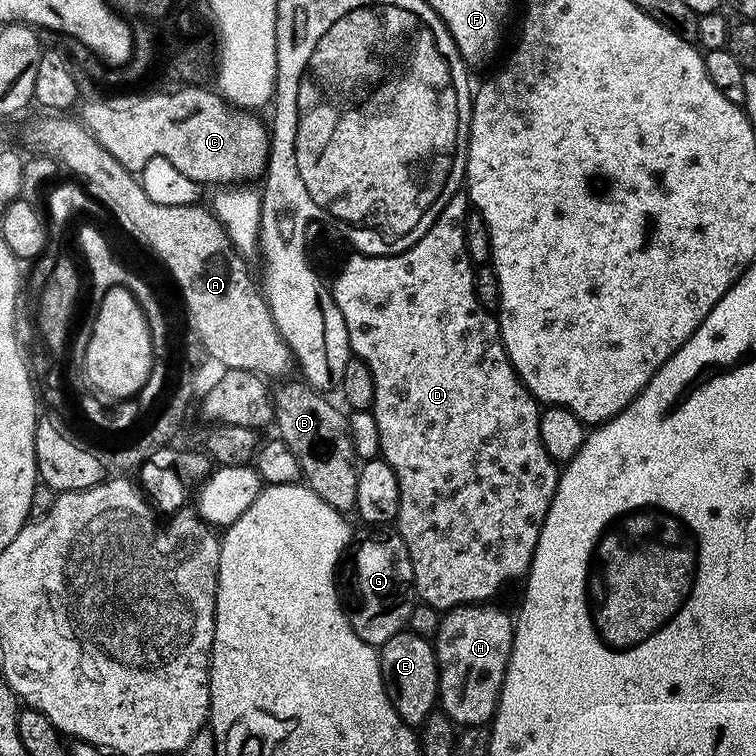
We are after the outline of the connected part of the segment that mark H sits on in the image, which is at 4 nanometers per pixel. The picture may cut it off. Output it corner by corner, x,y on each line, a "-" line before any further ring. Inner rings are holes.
485,602
447,609
441,615
434,637
440,687
438,708
457,726
478,728
487,725
495,716
500,701
512,653
514,620
494,605

